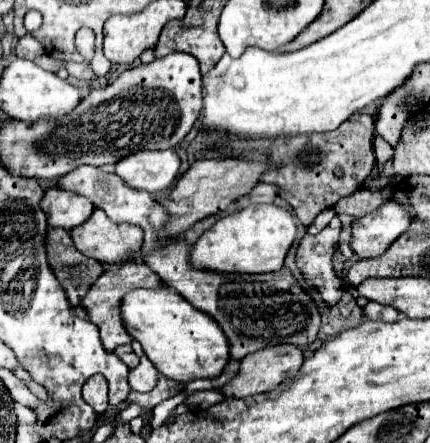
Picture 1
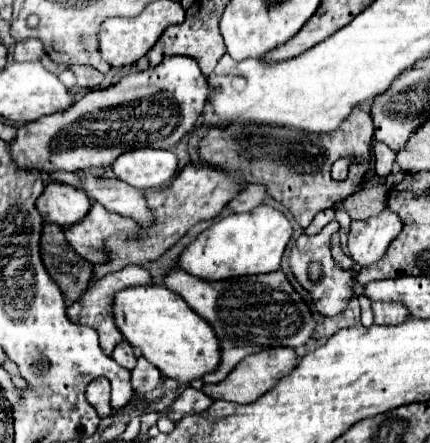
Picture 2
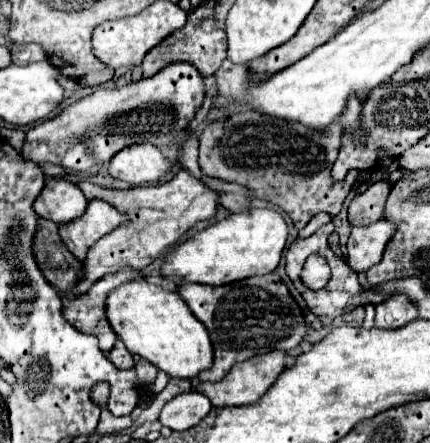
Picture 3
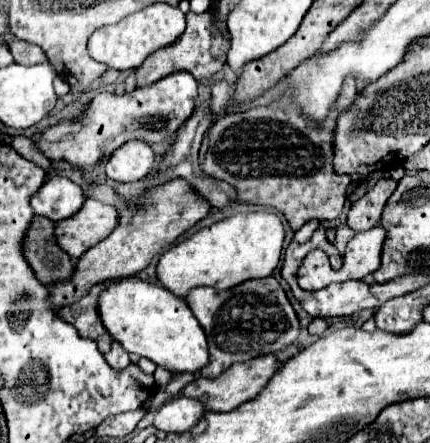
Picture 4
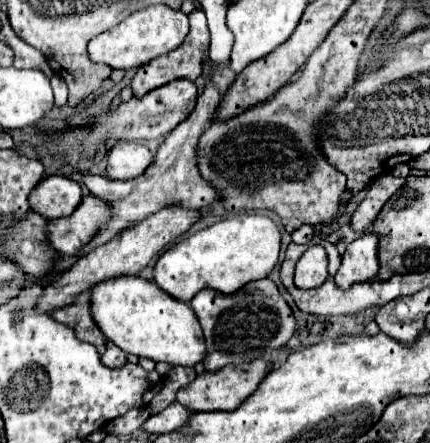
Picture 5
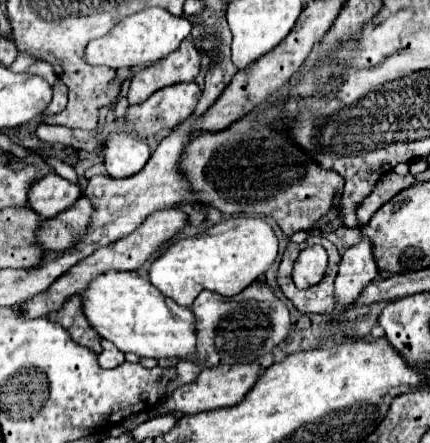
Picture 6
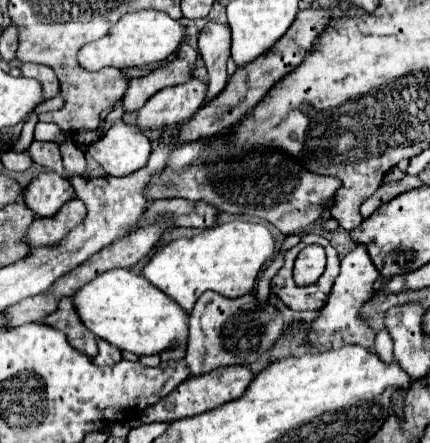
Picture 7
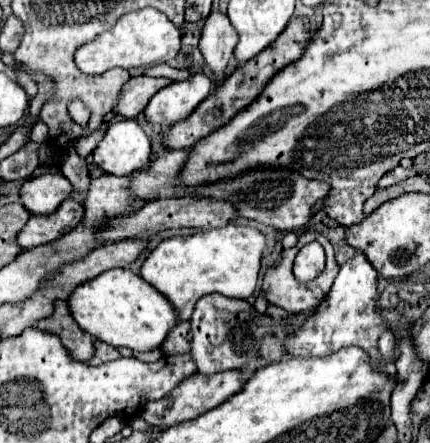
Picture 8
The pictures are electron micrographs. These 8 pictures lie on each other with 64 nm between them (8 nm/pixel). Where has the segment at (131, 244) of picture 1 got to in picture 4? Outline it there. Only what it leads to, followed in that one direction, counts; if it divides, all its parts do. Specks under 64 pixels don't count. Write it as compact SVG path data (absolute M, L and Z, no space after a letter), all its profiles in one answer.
M86 198L86 202L82 204L82 208L74 216L70 216L70 218L60 220L60 222L54 224L54 234L56 234L58 246L64 252L68 252L70 258L76 260L88 248L92 248L94 244L98 244L100 240L104 240L112 232L112 228L116 228L116 224L118 224L118 212L116 212L114 206L104 204L100 200L94 200L94 198Z

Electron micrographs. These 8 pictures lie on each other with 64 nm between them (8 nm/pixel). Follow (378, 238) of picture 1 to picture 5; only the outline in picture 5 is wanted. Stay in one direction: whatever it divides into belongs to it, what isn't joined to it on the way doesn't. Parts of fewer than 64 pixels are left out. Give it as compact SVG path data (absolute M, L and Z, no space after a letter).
M364 234L362 238L348 244L342 266L336 272L334 280L342 290L348 290L352 284L368 282L378 274L378 256L376 256L376 236Z

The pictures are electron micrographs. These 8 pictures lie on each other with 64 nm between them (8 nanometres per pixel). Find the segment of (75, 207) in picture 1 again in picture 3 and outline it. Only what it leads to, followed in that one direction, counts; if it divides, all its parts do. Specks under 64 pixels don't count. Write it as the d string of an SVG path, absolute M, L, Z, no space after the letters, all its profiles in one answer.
M50 178L34 200L34 212L40 218L50 218L56 224L70 222L80 216L88 206L82 190L66 178Z

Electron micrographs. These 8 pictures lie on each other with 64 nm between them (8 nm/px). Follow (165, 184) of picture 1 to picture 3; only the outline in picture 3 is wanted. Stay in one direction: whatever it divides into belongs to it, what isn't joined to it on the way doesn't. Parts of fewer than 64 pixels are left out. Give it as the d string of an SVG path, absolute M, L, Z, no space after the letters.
M132 144L130 148L122 148L122 152L110 160L108 174L116 180L128 182L130 186L142 186L158 184L170 168L172 162L168 162L156 146Z

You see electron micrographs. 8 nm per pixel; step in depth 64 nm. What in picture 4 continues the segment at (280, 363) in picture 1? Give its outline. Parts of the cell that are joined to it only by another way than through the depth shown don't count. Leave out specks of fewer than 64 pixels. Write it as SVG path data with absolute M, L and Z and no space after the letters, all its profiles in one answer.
M268 354L268 356L258 356L258 358L252 358L248 362L242 362L242 364L232 364L228 370L224 370L220 376L216 378L196 378L192 384L184 386L182 388L182 396L186 398L194 398L194 400L200 400L204 404L206 410L216 410L216 412L230 412L234 408L238 408L240 404L244 404L246 400L252 400L266 384L268 380L272 378L272 374L278 370L278 360L276 356Z

